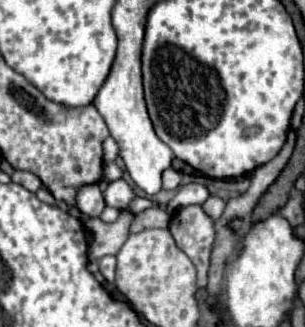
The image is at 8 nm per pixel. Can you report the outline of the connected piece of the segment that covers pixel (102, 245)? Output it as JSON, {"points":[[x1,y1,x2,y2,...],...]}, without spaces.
{"points":[[121,212,121,216,111,224,99,218,89,218,85,222,85,226,93,234,93,254,91,254,91,244,89,244,89,260,99,260,109,254,115,256,129,236,131,220,133,220,133,214,129,212]]}

